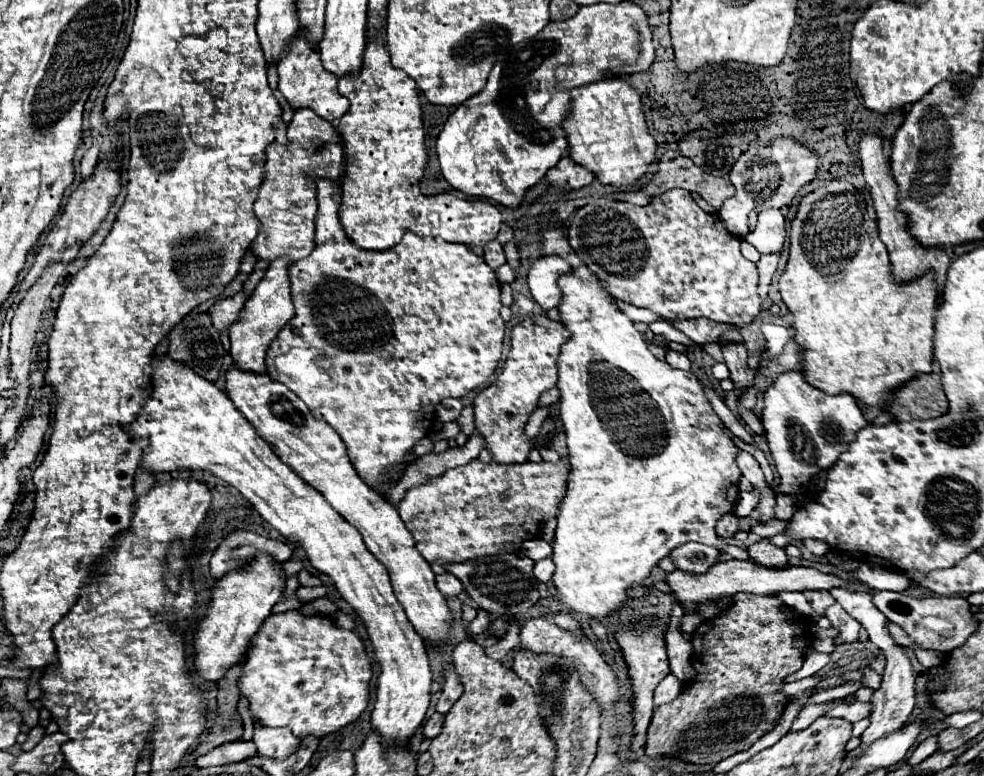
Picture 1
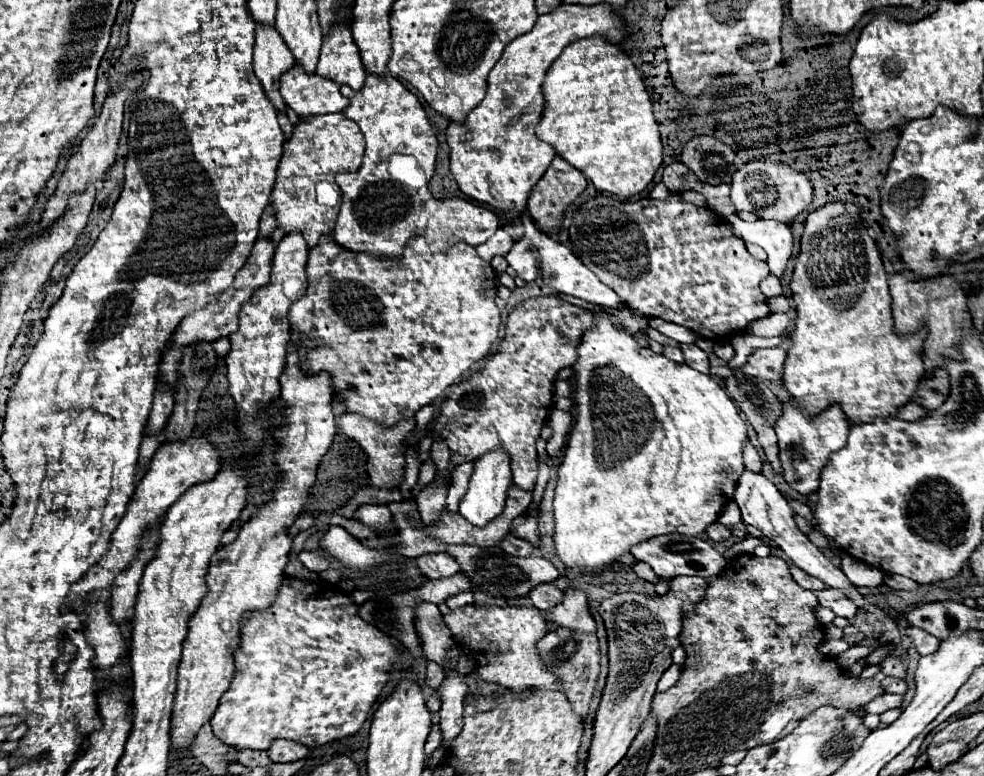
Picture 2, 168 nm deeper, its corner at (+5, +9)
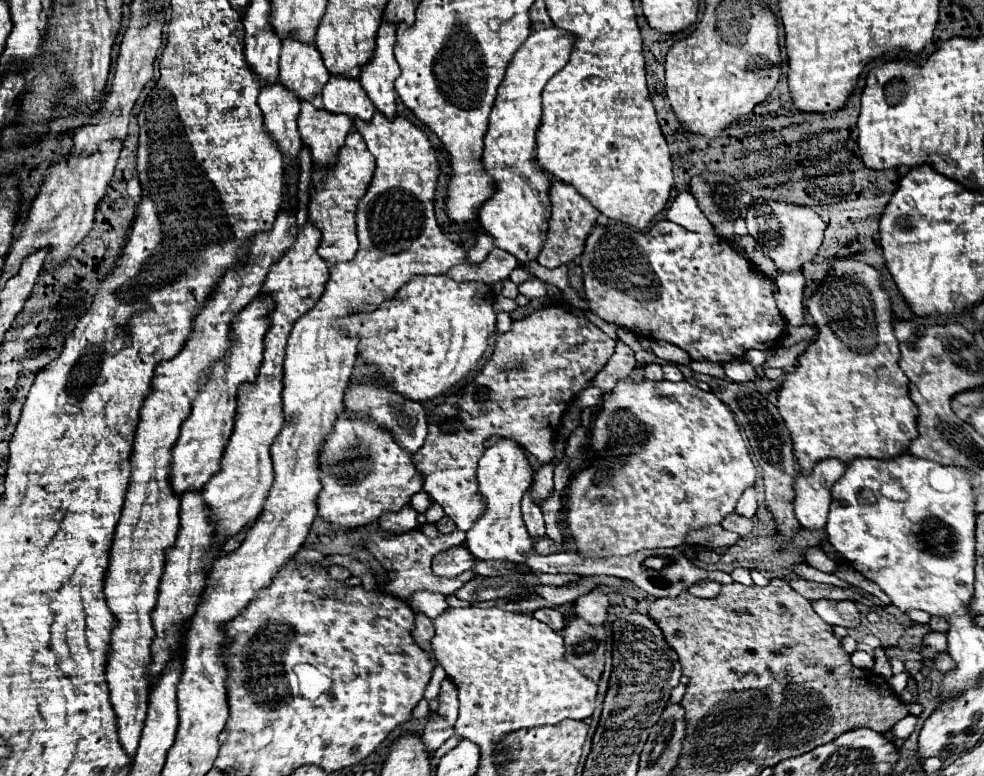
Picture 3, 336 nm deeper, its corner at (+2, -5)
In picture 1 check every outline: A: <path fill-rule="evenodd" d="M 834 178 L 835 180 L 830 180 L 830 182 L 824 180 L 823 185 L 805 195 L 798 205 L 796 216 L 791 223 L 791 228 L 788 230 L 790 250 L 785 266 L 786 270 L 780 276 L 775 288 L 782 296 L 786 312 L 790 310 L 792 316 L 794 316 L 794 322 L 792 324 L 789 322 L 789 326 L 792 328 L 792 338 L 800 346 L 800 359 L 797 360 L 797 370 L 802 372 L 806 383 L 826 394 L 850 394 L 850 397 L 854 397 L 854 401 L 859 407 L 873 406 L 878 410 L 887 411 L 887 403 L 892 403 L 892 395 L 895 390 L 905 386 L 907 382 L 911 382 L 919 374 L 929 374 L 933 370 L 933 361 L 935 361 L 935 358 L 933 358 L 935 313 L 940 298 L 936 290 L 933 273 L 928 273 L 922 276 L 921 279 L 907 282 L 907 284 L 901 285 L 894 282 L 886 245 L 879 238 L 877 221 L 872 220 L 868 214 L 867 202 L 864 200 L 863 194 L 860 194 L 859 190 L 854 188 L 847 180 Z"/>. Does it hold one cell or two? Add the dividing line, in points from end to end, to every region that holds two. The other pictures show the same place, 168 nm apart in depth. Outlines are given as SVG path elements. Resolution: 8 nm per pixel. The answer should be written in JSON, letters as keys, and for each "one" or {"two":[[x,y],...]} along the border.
{"A":"one"}

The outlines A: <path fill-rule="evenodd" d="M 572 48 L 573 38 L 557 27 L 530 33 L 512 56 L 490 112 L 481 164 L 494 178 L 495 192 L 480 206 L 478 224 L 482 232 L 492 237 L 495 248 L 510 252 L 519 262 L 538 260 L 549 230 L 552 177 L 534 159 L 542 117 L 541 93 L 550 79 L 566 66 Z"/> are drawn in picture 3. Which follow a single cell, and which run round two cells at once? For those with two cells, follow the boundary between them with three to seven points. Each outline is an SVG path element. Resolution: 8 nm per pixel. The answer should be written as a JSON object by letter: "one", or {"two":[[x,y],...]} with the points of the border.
{"A":"one"}

